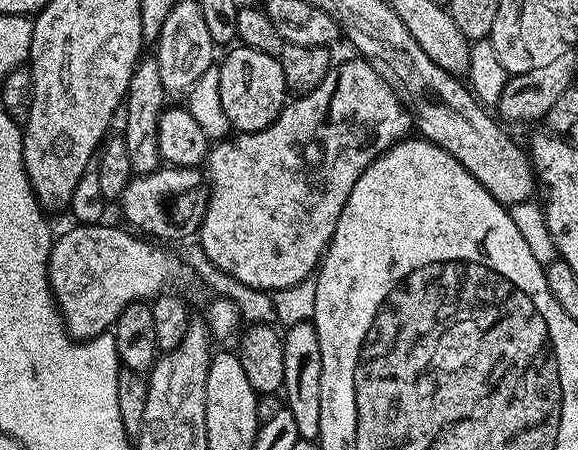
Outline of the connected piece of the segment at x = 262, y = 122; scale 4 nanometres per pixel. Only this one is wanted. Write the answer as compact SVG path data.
M245 47L237 48L231 48L229 50L231 53L223 59L222 65L220 61L217 66L220 75L220 103L224 106L224 115L228 115L231 130L237 131L239 134L255 133L271 125L282 114L283 105L287 104L288 90L284 83L284 71L281 60L273 53Z

